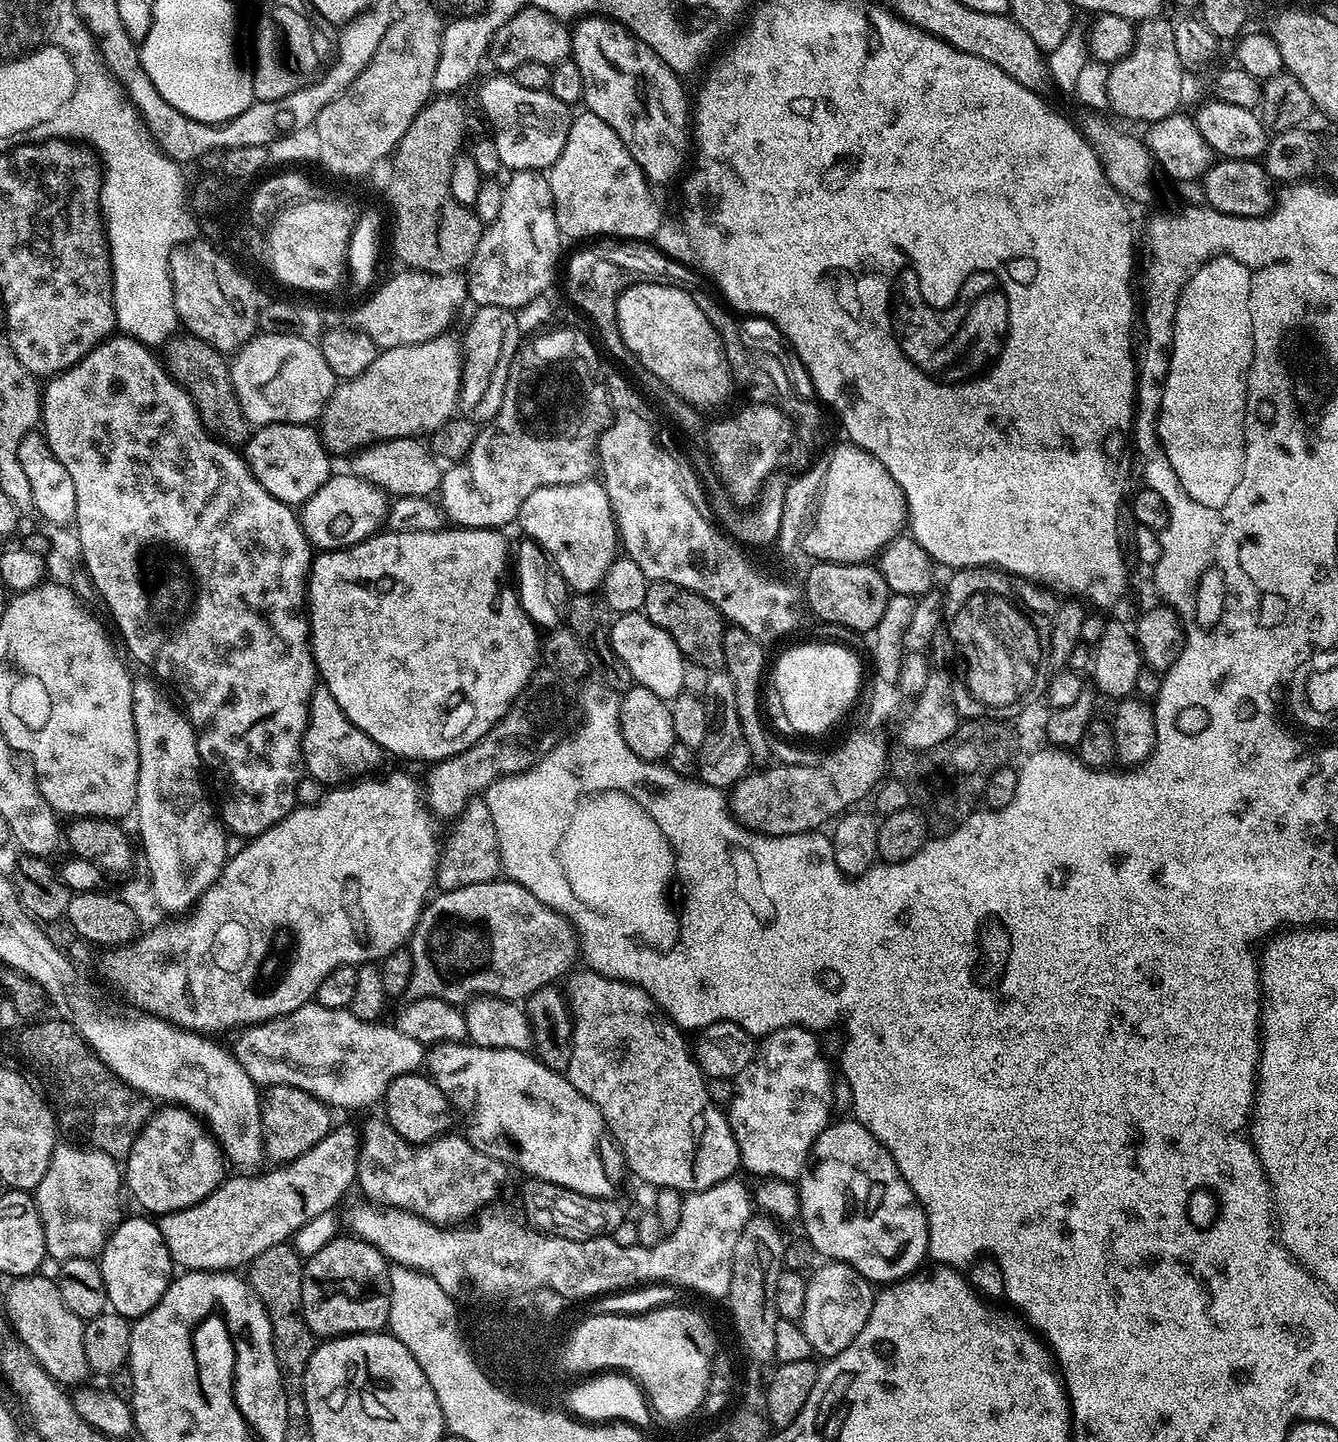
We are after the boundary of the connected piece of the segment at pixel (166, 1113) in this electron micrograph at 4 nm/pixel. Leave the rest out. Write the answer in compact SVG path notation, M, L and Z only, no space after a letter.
M164 1106L161 1109L140 1131L126 1158L127 1191L128 1188L132 1191L133 1198L148 1214L189 1208L191 1204L205 1200L226 1176L225 1157L219 1145L198 1123L197 1117L179 1106Z

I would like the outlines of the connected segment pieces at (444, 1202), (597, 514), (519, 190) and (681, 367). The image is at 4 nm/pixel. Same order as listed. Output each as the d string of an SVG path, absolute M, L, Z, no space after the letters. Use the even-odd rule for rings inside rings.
M381 1126L381 1128L370 1129L368 1134L366 1132L362 1138L362 1145L360 1148L360 1161L358 1162L358 1170L356 1171L356 1179L358 1181L358 1188L361 1188L361 1190L364 1191L366 1195L368 1195L365 1197L367 1197L367 1199L369 1201L375 1202L381 1206L387 1206L389 1208L401 1208L402 1210L406 1210L407 1212L413 1212L414 1214L418 1214L422 1218L426 1218L427 1220L435 1221L436 1224L447 1225L448 1223L451 1223L451 1222L460 1222L460 1221L463 1221L464 1219L473 1217L470 1215L472 1215L476 1211L477 1211L476 1213L479 1213L481 1210L484 1210L484 1209L479 1210L479 1208L486 1207L487 1204L490 1203L491 1200L494 1199L495 1196L499 1194L500 1187L502 1187L504 1184L504 1168L506 1168L506 1164L505 1164L505 1161L495 1160L495 1158L493 1158L492 1156L487 1156L487 1154L485 1152L475 1148L474 1145L471 1144L470 1141L467 1140L463 1135L460 1135L460 1136L456 1136L456 1135L457 1134L449 1134L446 1136L442 1136L442 1137L440 1137L439 1140L432 1140L431 1143L429 1143L429 1144L411 1144L411 1142L409 1140L407 1140L406 1138L402 1138L400 1135L398 1135L397 1132L393 1128L389 1128L387 1126Z
M593 478L591 480L583 480L580 484L555 484L554 486L546 486L534 490L534 494L530 494L530 498L526 498L526 502L520 508L520 515L518 517L518 528L524 531L523 535L534 541L534 543L548 554L548 558L553 569L560 571L560 576L566 583L572 587L573 593L577 592L596 592L604 583L604 575L606 570L616 559L618 555L618 529L616 526L616 517L612 515L612 503L606 494L603 483L599 479Z
M537 169L515 172L503 187L498 218L481 233L478 249L464 277L469 299L477 307L521 308L532 298L545 295L556 274L562 237L552 212L553 195L547 177Z
M630 284L623 293L621 293L617 298L617 314L616 322L618 330L621 331L621 336L625 340L626 346L629 350L636 356L637 362L645 367L646 371L650 371L652 374L656 375L660 380L661 385L665 389L671 390L680 396L680 399L687 401L692 404L716 404L722 398L726 397L728 390L734 386L734 381L732 374L729 372L729 366L727 358L724 355L724 343L720 341L720 336L718 330L710 324L710 319L706 318L705 314L698 308L698 302L696 301L695 295L690 291L687 292L684 286L677 286L673 284Z

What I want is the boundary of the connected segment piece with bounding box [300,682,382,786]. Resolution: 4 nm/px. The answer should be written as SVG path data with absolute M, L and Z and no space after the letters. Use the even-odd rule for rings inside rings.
M320 682L309 698L308 725L300 743L300 754L307 775L326 786L332 786L343 781L347 772L352 772L355 768L370 767L382 756L382 749L365 732L358 730L358 726L354 726L350 718L346 718L342 706L334 702L334 694L330 694L328 687Z

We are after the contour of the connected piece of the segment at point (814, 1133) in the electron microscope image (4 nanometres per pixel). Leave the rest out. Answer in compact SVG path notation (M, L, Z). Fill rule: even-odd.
M798 1024L768 1033L759 1041L755 1058L734 1078L732 1099L726 1108L728 1125L738 1142L741 1165L757 1172L757 1177L799 1181L808 1167L808 1156L812 1153L814 1142L833 1119L832 1068L816 1036L813 1029Z

